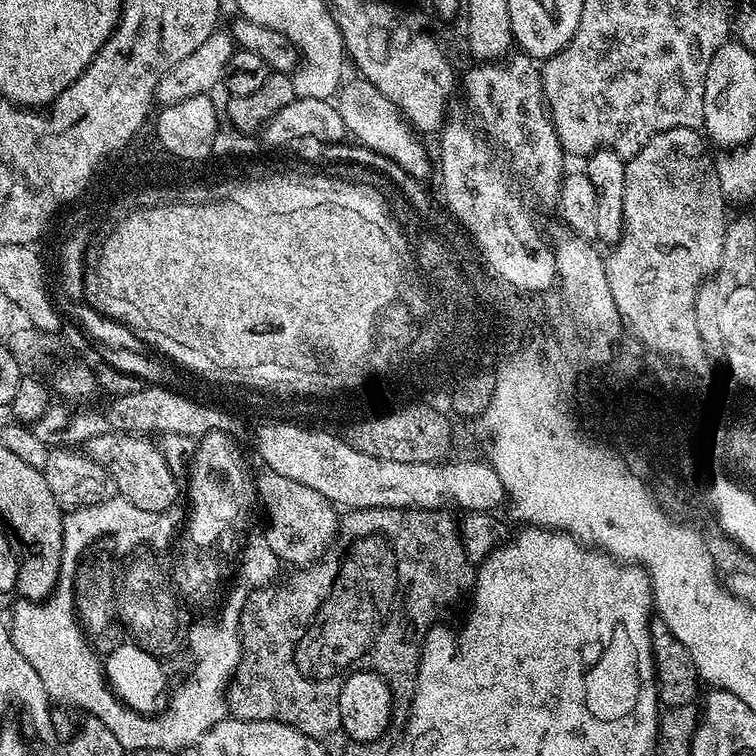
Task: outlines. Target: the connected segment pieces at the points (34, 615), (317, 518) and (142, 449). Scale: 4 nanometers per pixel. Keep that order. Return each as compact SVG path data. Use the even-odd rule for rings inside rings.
M104 503L90 504L87 508L78 508L67 513L66 527L64 529L64 553L60 563L61 576L56 583L56 589L43 602L23 598L17 599L16 609L14 609L15 604L11 609L11 612L13 611L12 620L10 619L12 641L14 646L18 646L22 658L26 658L26 662L30 662L30 666L34 666L38 678L42 678L42 686L46 686L48 695L53 701L69 708L79 708L80 711L88 712L94 718L101 720L114 733L114 738L118 738L118 742L124 748L125 753L130 754L134 750L158 750L161 748L169 752L169 754L176 754L182 748L188 748L192 744L197 744L219 720L225 719L226 693L229 684L232 683L232 675L236 673L236 668L240 664L240 615L242 614L244 599L243 597L236 599L235 605L229 612L225 613L222 621L222 626L224 627L222 634L219 632L202 633L202 642L204 643L202 651L204 651L206 658L204 665L198 669L198 674L186 685L182 702L172 707L172 712L166 719L158 720L154 715L151 718L147 718L143 712L138 716L132 716L132 712L124 712L124 708L120 708L120 704L116 704L116 700L112 700L112 696L108 696L108 691L104 689L104 683L100 680L100 668L96 668L96 660L92 660L91 654L86 654L83 645L80 645L78 635L74 634L74 626L72 624L72 617L68 613L69 603L65 592L66 582L70 578L72 569L74 550L81 549L88 537L96 536L102 530L102 524L94 524L94 520L96 522L104 522L104 516L98 518L98 514L104 514Z
M260 466L254 472L255 490L259 503L268 511L268 529L263 533L270 549L285 565L311 566L324 557L332 546L338 531L338 508L318 490L294 482L294 478L282 478L274 470Z
M105 430L89 438L86 455L94 458L94 462L98 462L108 471L110 478L116 484L117 493L123 499L138 506L138 510L164 514L177 503L178 482L174 474L170 474L170 466L166 466L161 445L154 444L150 440L153 439L140 434Z

